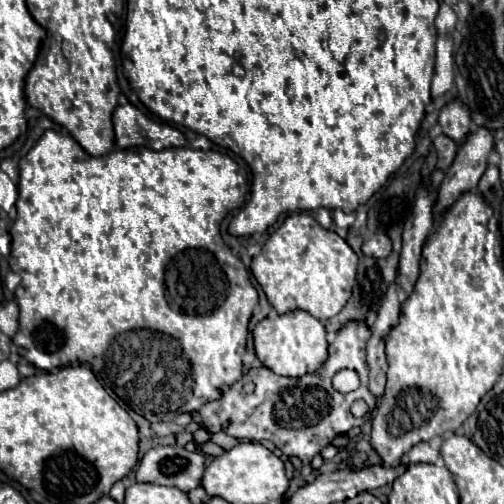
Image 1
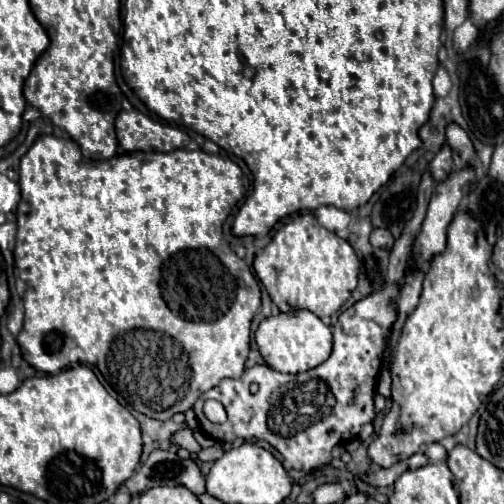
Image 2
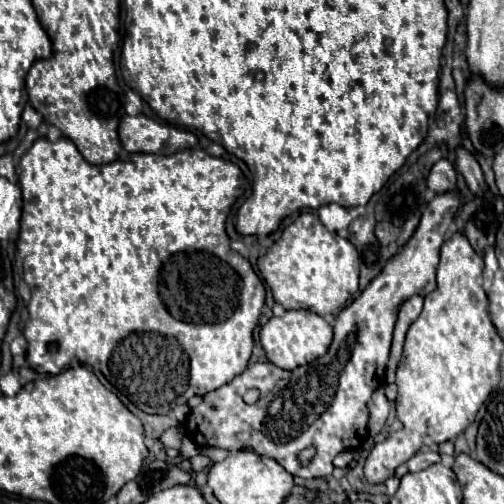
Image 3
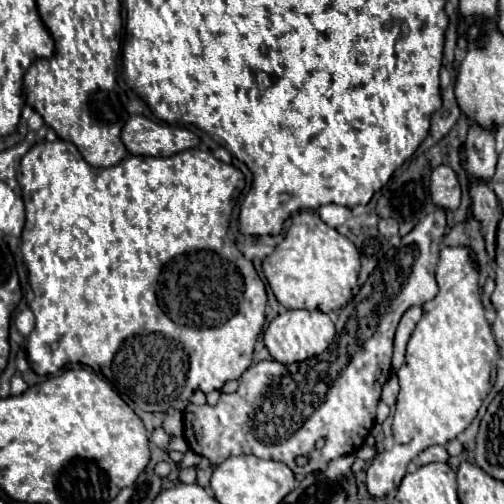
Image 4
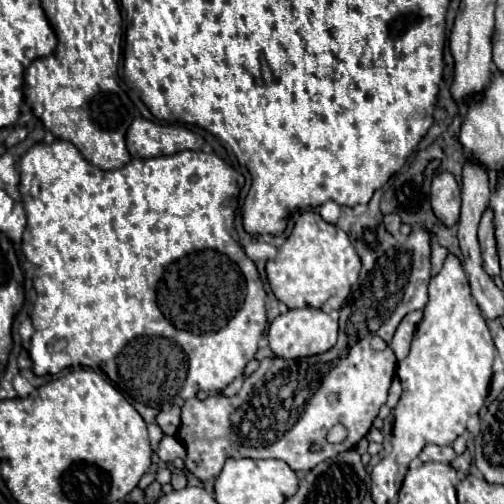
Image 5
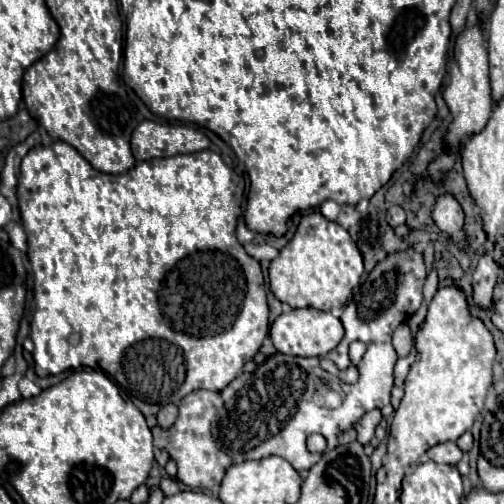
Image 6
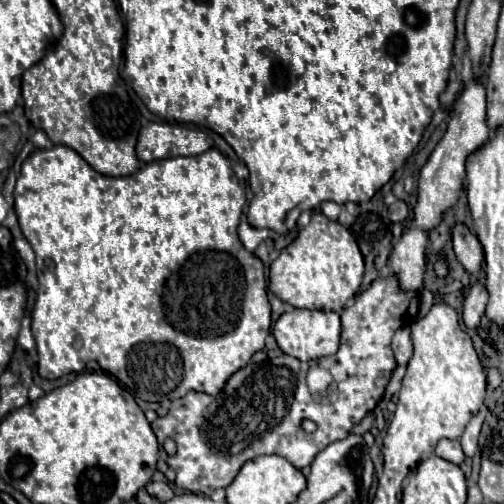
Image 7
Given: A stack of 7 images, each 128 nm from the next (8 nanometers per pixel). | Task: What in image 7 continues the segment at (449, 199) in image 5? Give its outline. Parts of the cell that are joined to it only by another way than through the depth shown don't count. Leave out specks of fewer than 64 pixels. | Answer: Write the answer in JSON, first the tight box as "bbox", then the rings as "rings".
{"bbox":[452,222,484,274],"rings":[[[458,222],[452,228],[452,246],[454,246],[454,254],[460,260],[460,264],[472,272],[472,274],[480,274],[482,272],[482,260],[484,260],[484,250],[478,242],[478,238],[468,230],[466,224]]]}

